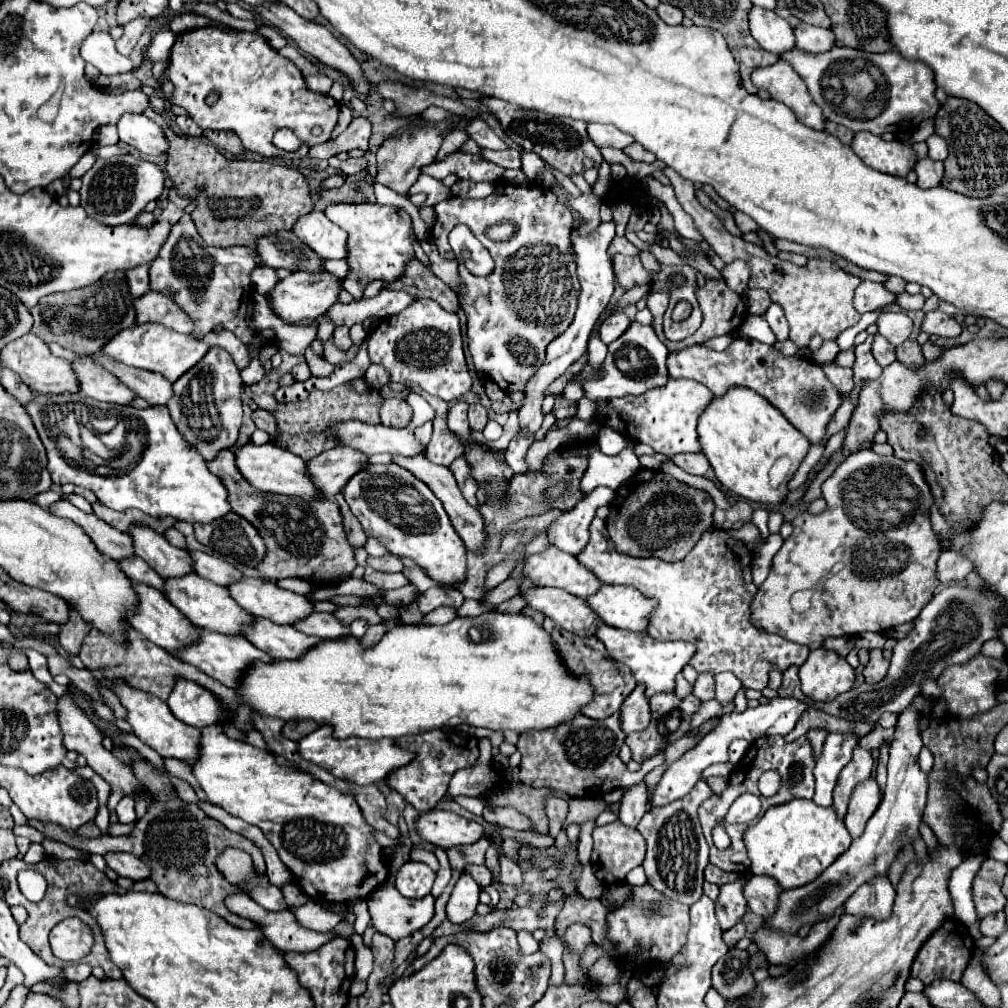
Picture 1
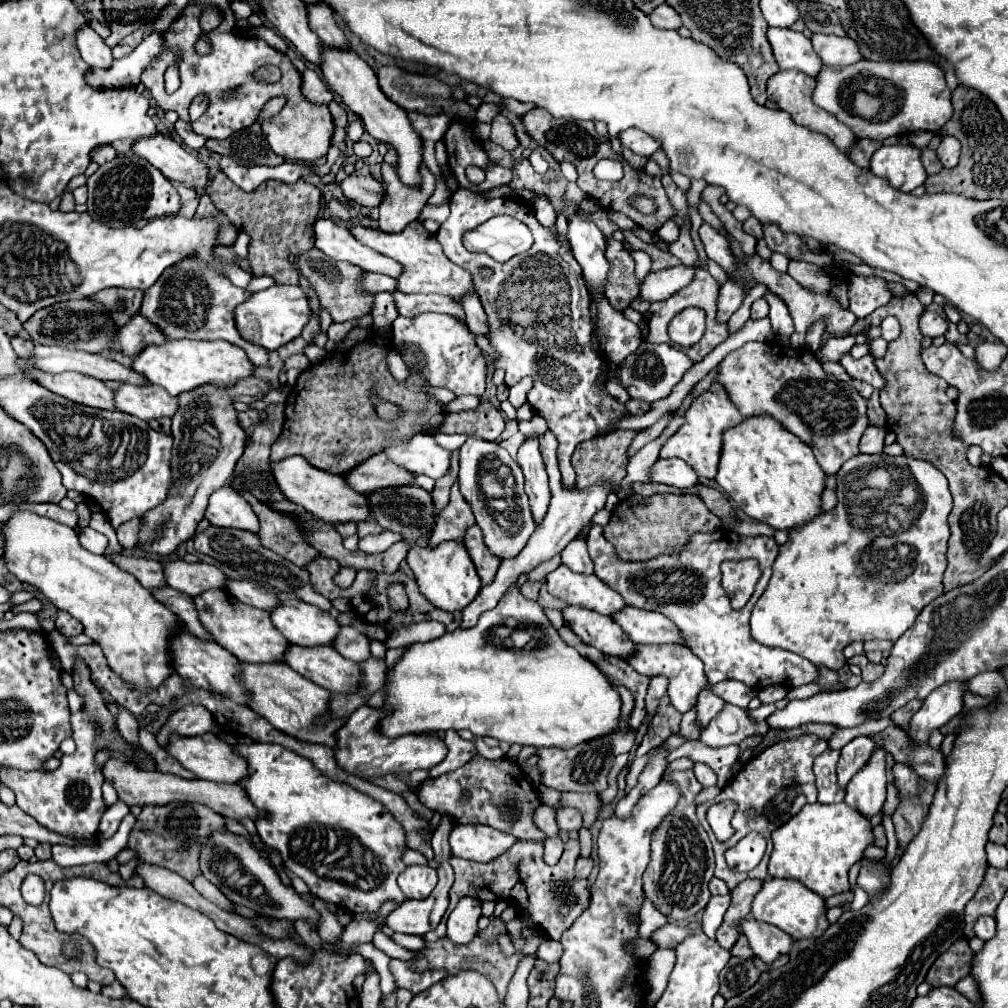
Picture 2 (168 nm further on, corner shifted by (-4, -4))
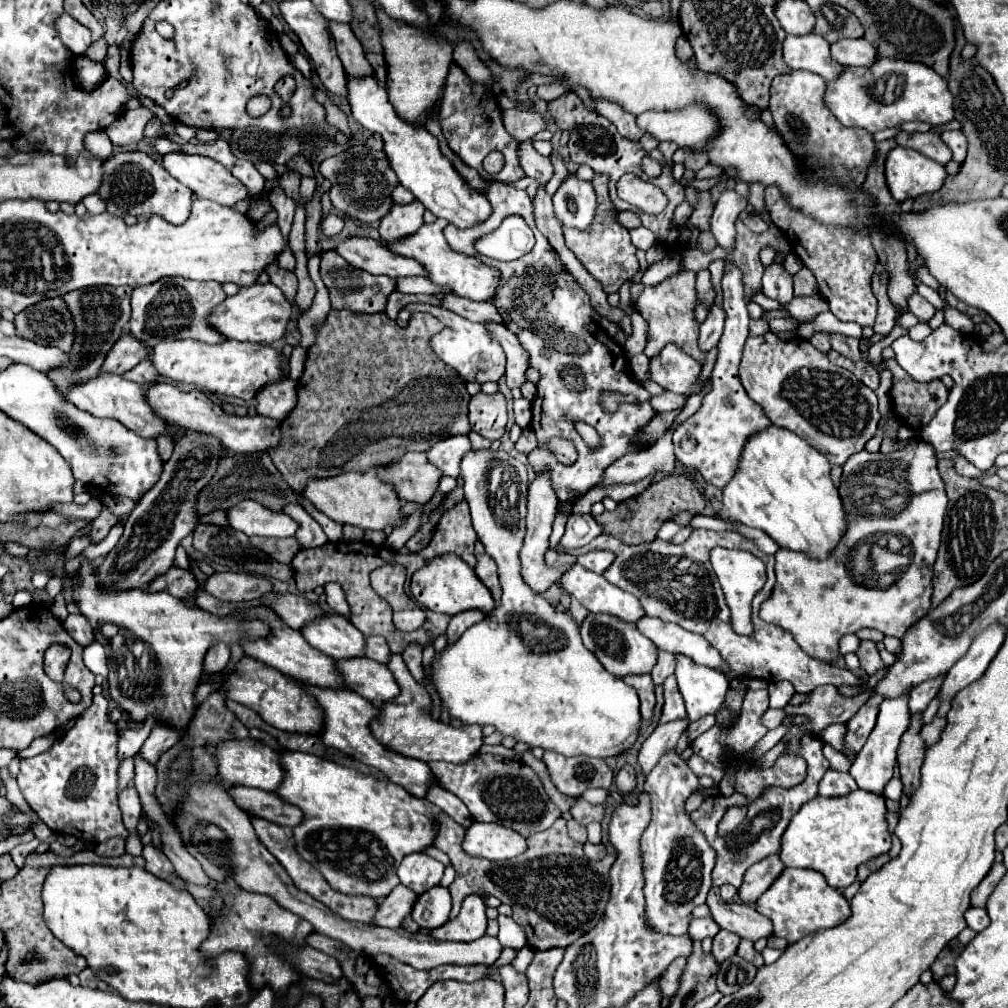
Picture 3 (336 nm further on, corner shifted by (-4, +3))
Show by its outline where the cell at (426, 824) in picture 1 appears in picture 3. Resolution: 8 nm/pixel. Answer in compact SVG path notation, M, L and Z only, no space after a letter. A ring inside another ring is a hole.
M475 821L467 829L467 835L463 839L463 849L467 849L467 853L475 857L503 861L525 853L527 839L503 825Z

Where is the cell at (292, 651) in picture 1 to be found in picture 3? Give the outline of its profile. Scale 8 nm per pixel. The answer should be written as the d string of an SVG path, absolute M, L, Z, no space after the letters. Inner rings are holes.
M349 659L349 661L335 661L339 665L341 675L345 677L345 685L351 691L359 693L369 701L393 701L399 695L397 681L387 665L363 659Z

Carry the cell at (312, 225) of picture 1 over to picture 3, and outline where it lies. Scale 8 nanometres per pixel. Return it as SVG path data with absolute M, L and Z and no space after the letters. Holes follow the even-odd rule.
M353 237L347 241L339 241L337 253L349 261L349 265L355 265L371 275L387 275L387 277L427 277L427 271L419 261L397 255L387 249L385 243L365 239L365 237Z

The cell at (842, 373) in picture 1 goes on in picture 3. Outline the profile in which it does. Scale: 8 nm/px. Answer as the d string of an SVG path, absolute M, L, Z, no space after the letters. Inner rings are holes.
M833 349L827 353L829 355L829 361L833 363L833 365L839 365L839 367L845 367L845 369L849 369L859 381L863 381L867 387L871 387L873 391L879 387L879 373L877 373L877 369L875 367L871 367L867 361L851 361L851 359L847 359L847 357L843 357L841 353L835 353Z

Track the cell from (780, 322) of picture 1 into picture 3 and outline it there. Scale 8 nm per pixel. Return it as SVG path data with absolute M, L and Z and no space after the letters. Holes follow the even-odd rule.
M773 263L763 275L763 293L779 303L789 303L793 299L793 275L783 269L781 263Z

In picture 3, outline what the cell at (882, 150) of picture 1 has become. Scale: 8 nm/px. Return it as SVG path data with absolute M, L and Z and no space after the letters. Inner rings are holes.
M895 147L887 157L885 177L893 199L903 203L905 199L917 199L919 195L939 191L947 173L941 163L927 159L915 149Z

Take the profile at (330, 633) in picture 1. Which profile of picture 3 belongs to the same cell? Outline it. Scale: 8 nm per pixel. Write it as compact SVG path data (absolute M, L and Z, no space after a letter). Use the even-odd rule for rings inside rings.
M371 635L367 637L367 657L377 661L377 663L387 663L389 657L391 657L391 649L387 645L387 641L383 637L377 637L377 635Z

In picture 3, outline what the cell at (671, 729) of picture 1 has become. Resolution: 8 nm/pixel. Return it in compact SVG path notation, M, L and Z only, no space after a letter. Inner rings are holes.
M675 675L667 677L667 681L663 683L663 687L665 687L665 705L663 705L661 723L667 723L667 721L675 721L675 719L685 717L685 705L683 705L683 697L679 693Z

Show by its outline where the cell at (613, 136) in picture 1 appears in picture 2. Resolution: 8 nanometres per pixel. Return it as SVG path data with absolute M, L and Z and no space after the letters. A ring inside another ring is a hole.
M637 128L623 130L623 132L617 134L617 138L619 138L619 142L621 142L625 148L629 148L629 150L633 150L635 154L641 154L641 156L645 156L645 158L649 158L649 156L659 148L659 144L657 144L655 140L651 140L651 136L647 136L645 132L641 132L641 130L637 130Z

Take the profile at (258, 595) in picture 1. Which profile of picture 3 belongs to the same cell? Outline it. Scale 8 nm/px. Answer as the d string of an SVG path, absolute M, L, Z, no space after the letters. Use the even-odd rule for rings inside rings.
M325 615L323 621L309 623L301 633L311 647L337 661L365 657L365 635L341 615Z

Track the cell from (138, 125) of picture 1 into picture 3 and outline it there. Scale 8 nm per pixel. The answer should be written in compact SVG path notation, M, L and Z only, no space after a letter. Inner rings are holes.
M169 153L169 155L163 155L163 167L175 179L179 179L185 187L189 187L197 197L203 197L203 199L209 199L209 201L217 201L219 205L225 205L225 207L233 207L237 201L249 199L249 189L229 169L225 169L221 163L217 163L211 157Z

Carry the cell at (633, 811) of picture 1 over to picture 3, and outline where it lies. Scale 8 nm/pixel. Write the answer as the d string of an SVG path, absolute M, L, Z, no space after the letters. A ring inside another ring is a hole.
M687 717L679 719L679 721L671 721L671 723L661 723L649 735L649 739L643 743L641 753L639 753L639 763L641 763L641 769L645 775L655 767L655 763L661 759L661 755L665 751L669 751L677 745L677 741L679 741L681 733L687 729L687 725L689 725Z

